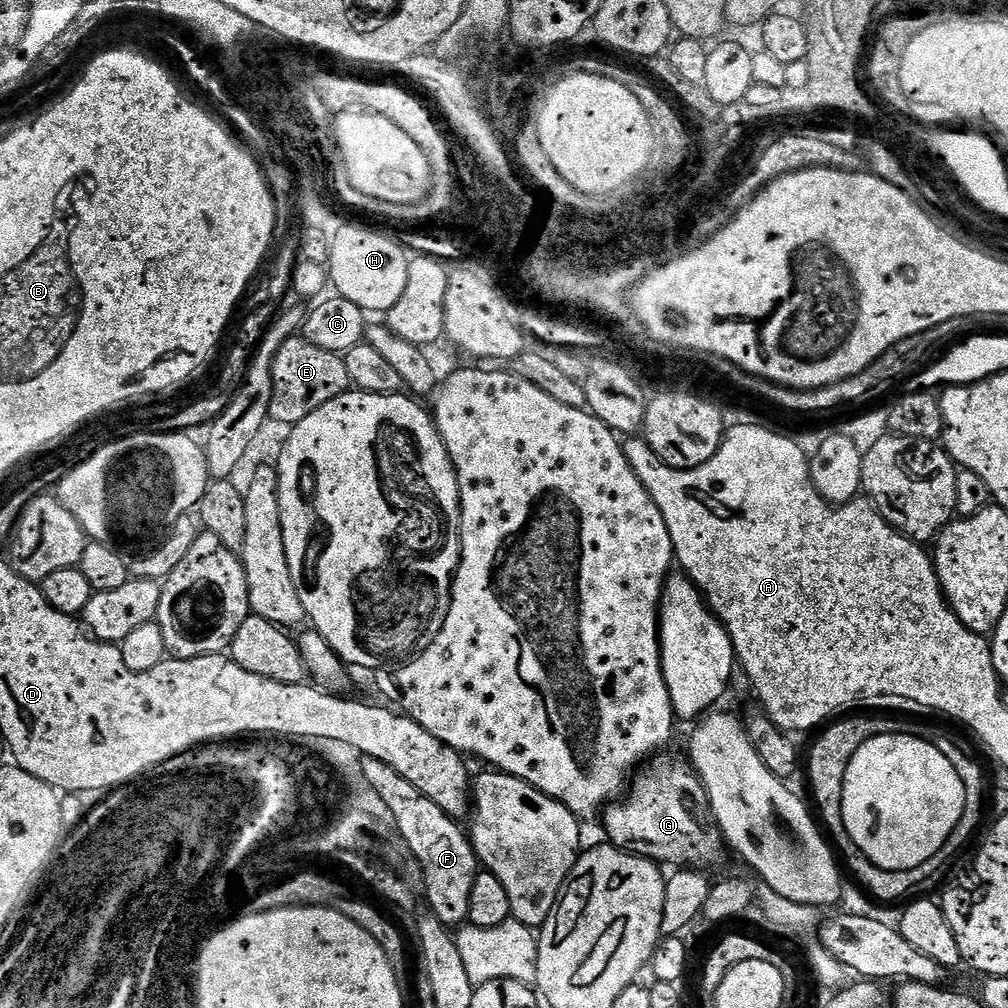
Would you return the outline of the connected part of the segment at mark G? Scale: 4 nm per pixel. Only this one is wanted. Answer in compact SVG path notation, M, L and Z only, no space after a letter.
M653 755L649 768L631 777L630 794L603 813L611 847L623 848L664 866L676 864L674 866L709 870L723 858L725 845L714 823L708 792L687 759L675 760L664 755Z

